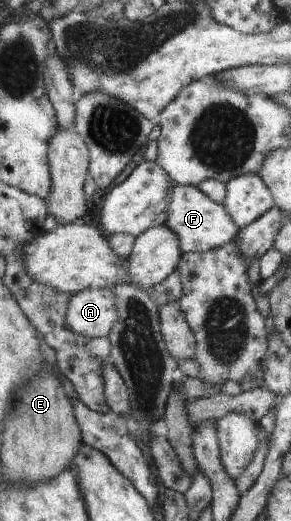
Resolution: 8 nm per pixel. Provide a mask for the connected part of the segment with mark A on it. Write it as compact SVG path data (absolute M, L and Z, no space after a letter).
M94 288L72 295L66 324L76 334L107 338L117 319L117 302L108 288Z

